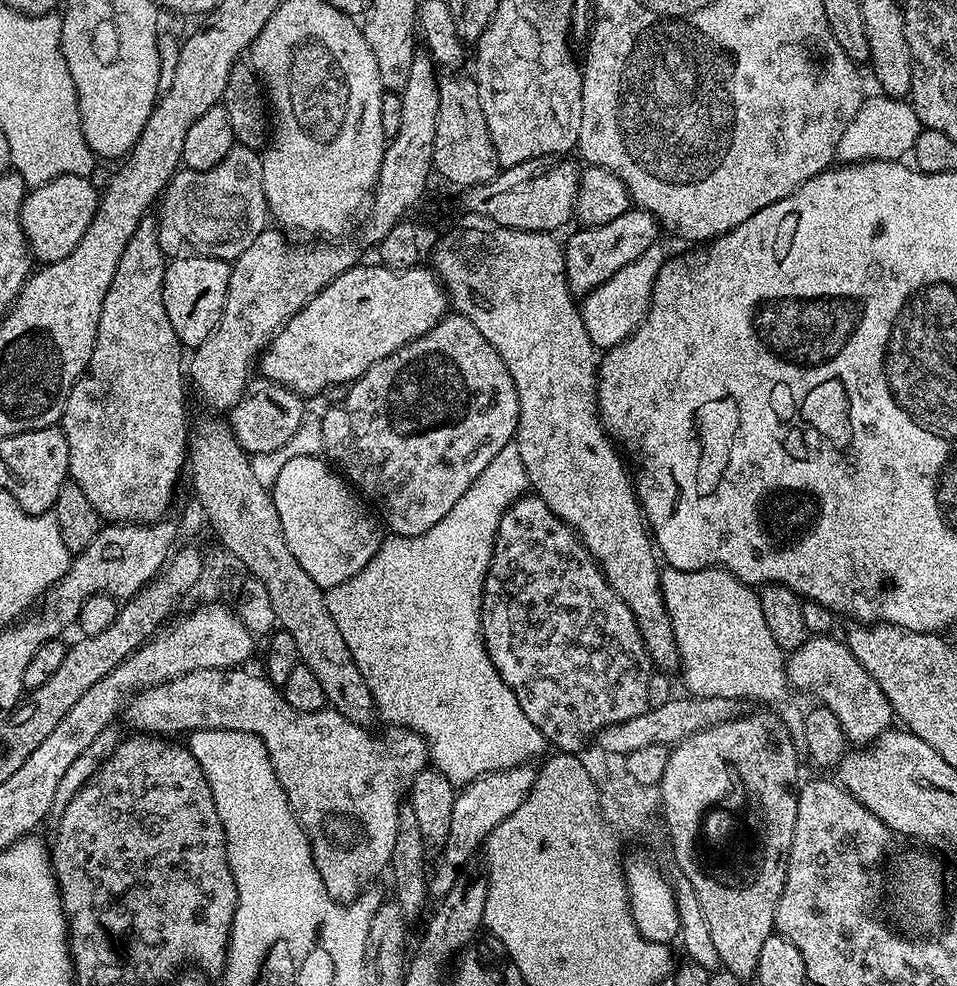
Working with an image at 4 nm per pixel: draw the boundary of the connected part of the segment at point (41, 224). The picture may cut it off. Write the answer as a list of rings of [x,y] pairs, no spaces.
[[[59,176],[25,195],[20,225],[28,237],[31,255],[41,265],[66,258],[66,254],[70,254],[70,250],[82,242],[82,234],[86,234],[98,203],[98,188],[92,182],[87,176]]]

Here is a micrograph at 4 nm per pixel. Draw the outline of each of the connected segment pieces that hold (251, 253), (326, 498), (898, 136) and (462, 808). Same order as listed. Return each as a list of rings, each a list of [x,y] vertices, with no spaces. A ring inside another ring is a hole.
[[[268,226],[258,234],[254,242],[244,250],[240,257],[231,261],[230,282],[226,290],[226,302],[222,310],[222,318],[212,331],[212,336],[206,338],[191,353],[192,361],[187,361],[186,372],[190,384],[196,387],[200,400],[208,408],[224,408],[230,410],[242,398],[254,376],[254,369],[260,359],[260,353],[267,348],[268,343],[275,338],[282,325],[294,318],[302,306],[310,302],[338,274],[347,268],[355,268],[361,263],[362,256],[356,248],[347,248],[344,242],[304,242],[308,244],[291,244],[289,237],[279,227]]]
[[[320,456],[290,458],[290,462],[278,470],[278,478],[270,485],[270,491],[290,554],[298,558],[298,566],[302,566],[320,588],[327,590],[352,580],[380,549],[381,525],[373,509],[327,459]]]
[[[883,94],[865,95],[854,122],[846,126],[838,142],[836,160],[845,164],[859,164],[862,160],[900,160],[911,153],[922,125],[918,114],[907,99]]]
[[[520,764],[517,768],[507,768],[501,772],[491,772],[480,776],[469,784],[463,785],[456,793],[454,802],[454,818],[450,818],[450,834],[444,847],[439,849],[436,865],[431,865],[428,877],[428,890],[433,897],[448,896],[454,882],[461,876],[464,863],[481,851],[482,845],[492,833],[522,802],[528,797],[528,791],[534,786],[537,769],[528,764]]]

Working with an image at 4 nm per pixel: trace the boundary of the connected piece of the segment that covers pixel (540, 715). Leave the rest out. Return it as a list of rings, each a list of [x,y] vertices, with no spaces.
[[[525,494],[519,500],[514,501],[504,512],[502,522],[496,531],[496,541],[492,547],[492,557],[488,573],[484,579],[484,593],[480,599],[480,633],[484,639],[486,650],[490,654],[490,662],[498,670],[502,682],[514,690],[514,698],[518,698],[518,706],[522,706],[522,714],[530,718],[530,722],[538,729],[549,745],[553,744],[553,749],[569,754],[583,753],[584,743],[588,739],[595,737],[604,728],[609,728],[612,724],[621,724],[630,718],[638,718],[647,710],[647,686],[654,673],[652,659],[648,656],[646,646],[642,642],[642,634],[638,630],[638,622],[634,622],[634,614],[622,598],[618,598],[616,591],[609,586],[608,579],[604,577],[604,572],[592,555],[586,550],[586,546],[576,536],[576,531],[542,498],[535,494]]]

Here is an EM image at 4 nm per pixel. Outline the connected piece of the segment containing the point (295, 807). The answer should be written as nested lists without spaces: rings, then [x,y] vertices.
[[[247,667],[239,668],[207,668],[186,674],[182,678],[174,678],[170,682],[162,682],[153,688],[144,688],[136,696],[132,697],[126,705],[128,720],[133,724],[133,729],[139,730],[144,734],[159,734],[165,738],[171,737],[172,732],[184,732],[191,734],[198,730],[207,728],[221,728],[222,730],[238,730],[246,734],[254,734],[264,745],[270,754],[270,762],[278,774],[278,782],[290,802],[290,810],[295,814],[296,821],[302,826],[302,830],[308,835],[308,845],[312,848],[312,863],[315,864],[326,890],[336,900],[347,902],[356,899],[361,892],[369,887],[368,884],[380,871],[387,869],[392,862],[394,854],[394,834],[398,830],[398,809],[406,796],[406,782],[411,781],[412,777],[423,768],[429,767],[430,757],[428,755],[428,744],[425,743],[423,736],[419,736],[414,730],[409,728],[389,727],[388,733],[379,740],[376,736],[368,733],[369,729],[363,724],[355,724],[346,719],[342,714],[338,714],[331,707],[325,706],[318,712],[299,712],[286,702],[283,691],[271,680],[263,675],[255,676],[252,672],[247,672]]]

